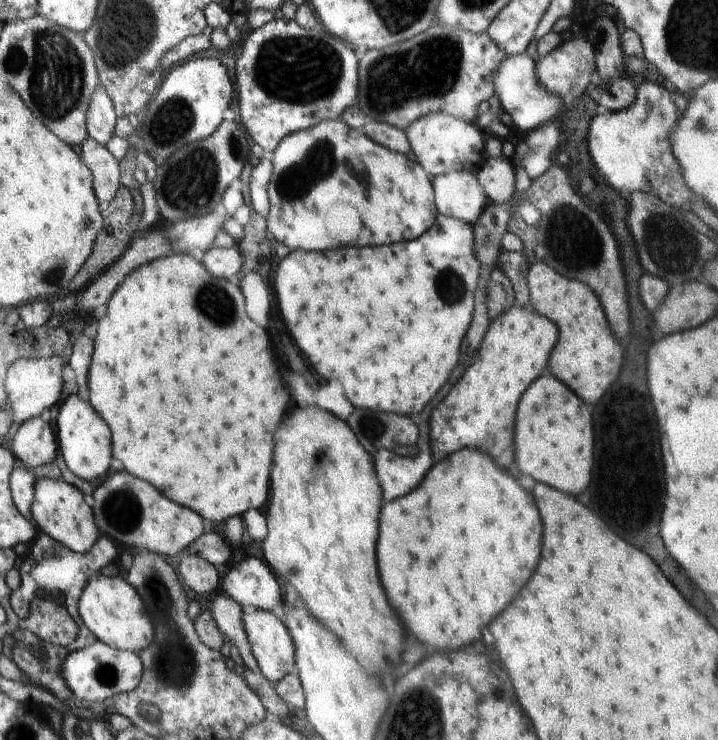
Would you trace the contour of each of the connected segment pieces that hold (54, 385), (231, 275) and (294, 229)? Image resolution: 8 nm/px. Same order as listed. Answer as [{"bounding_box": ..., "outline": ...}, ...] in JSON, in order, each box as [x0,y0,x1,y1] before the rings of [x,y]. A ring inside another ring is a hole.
[{"bounding_box":[4,356,64,424],"outline":[[[62,356],[40,358],[18,358],[14,364],[8,367],[4,390],[6,390],[6,410],[12,418],[12,422],[22,424],[25,420],[40,417],[42,410],[52,408],[60,400],[64,380],[64,358]]]},{"bounding_box":[202,245,242,282],"outline":[[[238,245],[232,248],[209,249],[202,258],[204,268],[216,278],[224,278],[228,282],[239,282],[239,272],[242,268],[242,258],[238,254]]]},{"bounding_box":[267,118,438,252],"outline":[[[340,118],[322,120],[308,130],[285,136],[273,152],[271,165],[267,229],[272,232],[274,241],[282,242],[288,248],[326,252],[348,244],[394,244],[422,236],[436,220],[438,212],[432,182],[424,168],[416,161],[372,142],[365,133],[349,128]]]}]

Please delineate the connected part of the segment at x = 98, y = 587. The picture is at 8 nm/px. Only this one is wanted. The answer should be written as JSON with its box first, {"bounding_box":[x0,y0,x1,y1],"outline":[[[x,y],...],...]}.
{"bounding_box":[78,574,154,654],"outline":[[[102,574],[89,578],[78,600],[78,614],[88,632],[92,632],[98,642],[112,648],[138,654],[152,642],[154,628],[150,618],[144,614],[142,598],[120,575],[110,577]]]}

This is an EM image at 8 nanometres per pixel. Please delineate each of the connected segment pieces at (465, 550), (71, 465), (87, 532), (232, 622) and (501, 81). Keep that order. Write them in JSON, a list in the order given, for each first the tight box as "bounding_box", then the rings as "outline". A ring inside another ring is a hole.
[{"bounding_box":[376,448,542,652],"outline":[[[464,448],[440,460],[418,488],[382,506],[376,556],[382,584],[388,590],[386,594],[398,608],[404,624],[408,624],[410,636],[442,652],[462,648],[480,638],[480,626],[486,626],[500,614],[530,580],[540,562],[540,552],[542,520],[532,494],[488,454],[476,448]]]},{"bounding_box":[56,394,114,482],"outline":[[[76,394],[68,396],[60,406],[56,422],[57,445],[70,472],[88,482],[106,476],[114,458],[112,456],[112,437],[110,428],[98,416],[91,404],[86,403]]]},{"bounding_box":[30,478,101,553],"outline":[[[35,478],[34,500],[30,512],[39,532],[51,536],[56,542],[77,553],[87,553],[101,535],[94,522],[92,507],[86,503],[82,492],[62,478]]]},{"bounding_box":[209,592,261,672],"outline":[[[222,592],[220,596],[214,596],[209,610],[220,632],[228,638],[228,645],[234,644],[238,648],[238,652],[240,652],[240,656],[245,662],[244,666],[248,667],[252,672],[261,672],[253,655],[250,642],[246,638],[246,632],[244,632],[243,609],[234,598],[225,596]]]},{"bounding_box":[492,53,562,132],"outline":[[[527,53],[508,55],[492,76],[492,96],[499,98],[501,110],[512,116],[515,126],[522,132],[530,132],[542,124],[555,120],[562,112],[562,104],[542,92],[536,84],[536,63]]]}]

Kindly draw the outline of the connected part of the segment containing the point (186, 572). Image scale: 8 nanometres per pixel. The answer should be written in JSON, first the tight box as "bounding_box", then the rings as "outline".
{"bounding_box":[180,555,223,596],"outline":[[[190,555],[180,560],[180,577],[187,590],[200,596],[214,593],[220,587],[223,571],[219,571],[200,556]]]}

